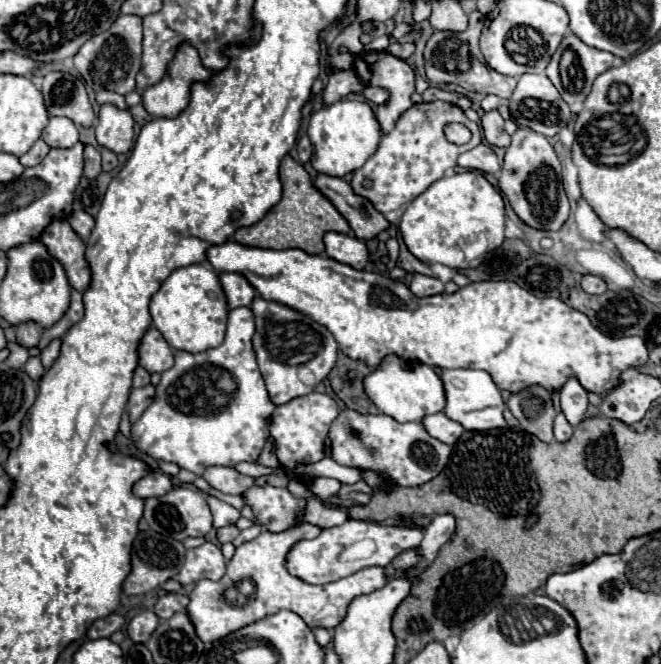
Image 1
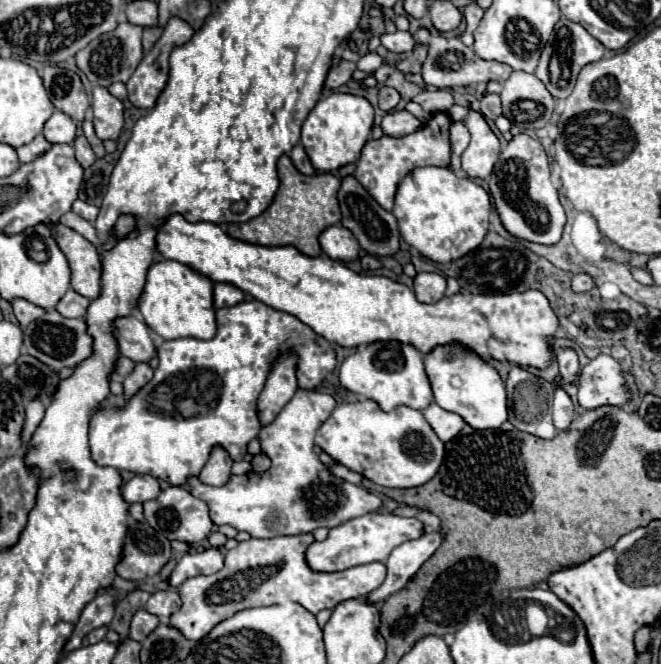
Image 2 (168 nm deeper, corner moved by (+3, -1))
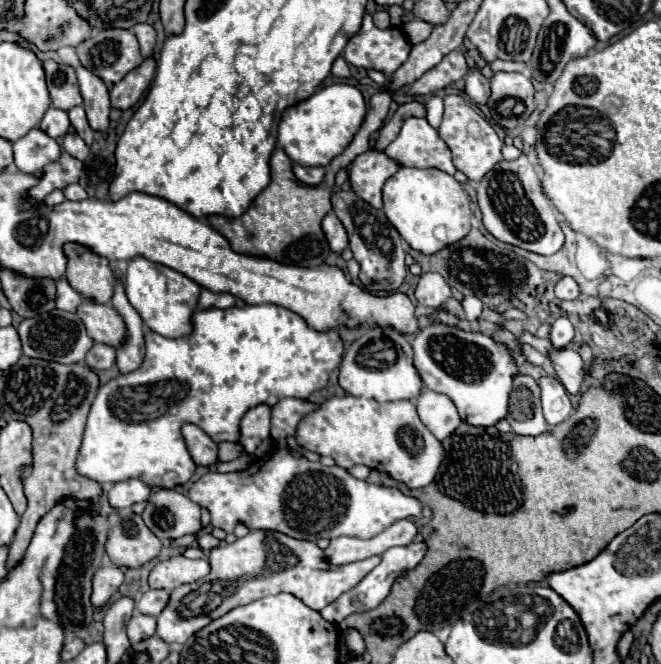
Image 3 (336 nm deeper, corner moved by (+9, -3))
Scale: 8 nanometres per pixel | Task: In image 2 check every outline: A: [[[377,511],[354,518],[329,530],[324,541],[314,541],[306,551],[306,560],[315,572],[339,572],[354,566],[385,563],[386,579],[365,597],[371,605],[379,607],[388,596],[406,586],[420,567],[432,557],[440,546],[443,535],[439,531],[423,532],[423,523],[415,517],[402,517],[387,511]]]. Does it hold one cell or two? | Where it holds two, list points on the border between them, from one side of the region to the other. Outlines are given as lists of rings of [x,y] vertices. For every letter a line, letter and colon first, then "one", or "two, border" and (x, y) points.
A: two, border (423, 533), (415, 539), (404, 541), (398, 545), (388, 555), (386, 562)

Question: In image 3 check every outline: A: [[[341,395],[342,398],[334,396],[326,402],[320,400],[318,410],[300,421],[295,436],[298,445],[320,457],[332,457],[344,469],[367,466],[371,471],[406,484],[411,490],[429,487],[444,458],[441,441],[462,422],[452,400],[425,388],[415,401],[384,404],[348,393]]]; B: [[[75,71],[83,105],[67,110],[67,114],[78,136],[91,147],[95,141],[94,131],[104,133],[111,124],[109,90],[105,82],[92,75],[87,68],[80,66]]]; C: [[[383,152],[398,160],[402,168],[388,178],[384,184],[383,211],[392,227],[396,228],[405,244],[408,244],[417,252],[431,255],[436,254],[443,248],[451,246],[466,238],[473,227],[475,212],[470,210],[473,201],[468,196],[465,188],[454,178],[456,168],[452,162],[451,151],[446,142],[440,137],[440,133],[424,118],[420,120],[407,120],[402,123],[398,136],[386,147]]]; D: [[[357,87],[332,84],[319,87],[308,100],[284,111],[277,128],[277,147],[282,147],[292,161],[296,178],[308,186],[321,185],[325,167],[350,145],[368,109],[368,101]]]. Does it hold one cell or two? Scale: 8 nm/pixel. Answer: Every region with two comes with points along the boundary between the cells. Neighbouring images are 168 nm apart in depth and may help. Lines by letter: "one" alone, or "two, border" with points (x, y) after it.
A: two, border (413, 401), (412, 403), (415, 406), (419, 420), (440, 441)
B: two, border (83, 105), (85, 118), (93, 131)
C: two, border (402, 166), (436, 167), (452, 175)
D: two, border (293, 163), (305, 166), (322, 165), (324, 167)

